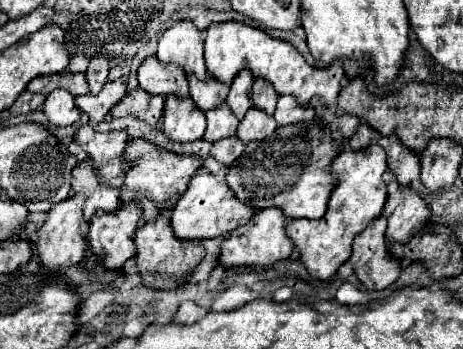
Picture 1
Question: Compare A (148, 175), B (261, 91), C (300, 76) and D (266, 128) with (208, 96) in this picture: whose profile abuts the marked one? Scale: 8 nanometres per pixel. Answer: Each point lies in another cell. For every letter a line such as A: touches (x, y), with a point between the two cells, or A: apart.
A: apart
B: apart
C: touches (218, 80)
D: apart

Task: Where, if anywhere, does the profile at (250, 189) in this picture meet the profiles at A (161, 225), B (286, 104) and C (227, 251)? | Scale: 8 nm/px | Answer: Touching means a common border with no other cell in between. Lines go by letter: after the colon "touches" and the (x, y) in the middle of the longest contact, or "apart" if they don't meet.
A: apart
B: touches (297, 123)
C: touches (274, 207)

